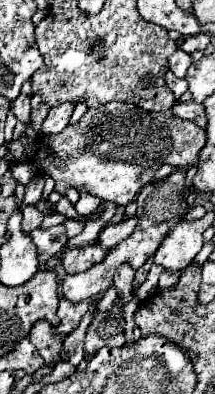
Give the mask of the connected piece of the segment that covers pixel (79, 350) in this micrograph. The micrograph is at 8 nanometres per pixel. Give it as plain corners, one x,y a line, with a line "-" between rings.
95,301
89,311
85,313
85,317
81,319
81,323
79,323
79,327
63,341
63,351
61,351
61,359
65,359
65,361
69,361
71,365
79,365
83,359
85,359
85,353
83,353
83,337
85,337
85,331
87,331
87,327
89,327
89,323
91,323
91,319
94,319
94,315
96,314
98,301

